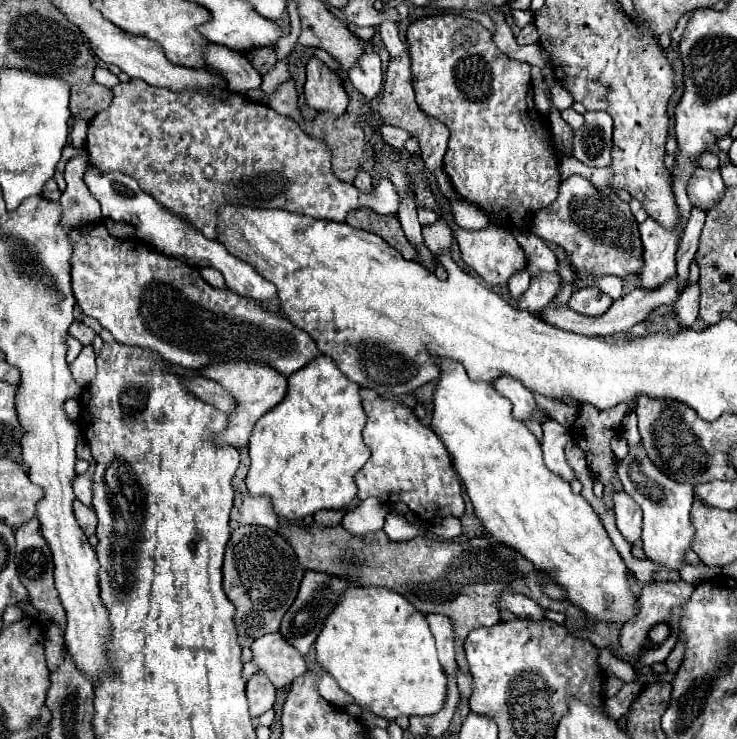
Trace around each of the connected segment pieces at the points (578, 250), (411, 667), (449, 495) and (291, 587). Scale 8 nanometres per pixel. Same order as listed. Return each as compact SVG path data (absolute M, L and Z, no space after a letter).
M579 174L569 176L567 180L561 182L559 196L555 198L555 202L533 216L533 228L537 236L555 242L565 250L575 272L589 272L593 276L613 274L619 278L627 278L627 276L635 276L643 268L643 248L637 230L637 220L631 214L629 204L621 202L615 194L601 194L587 178Z
M349 588L335 612L327 618L315 642L317 662L339 682L339 686L355 698L363 708L371 708L377 716L393 722L399 714L431 716L437 714L447 696L447 676L437 660L435 638L431 636L425 614L417 612L403 596L389 588Z
M375 398L363 402L363 408L367 414L363 440L371 448L371 458L355 476L359 486L357 498L365 500L375 496L385 504L391 504L391 498L393 502L405 502L421 520L439 516L459 518L465 512L461 484L453 470L451 456L435 432L423 426L415 412L399 402Z
M261 526L235 528L225 550L223 588L237 608L235 624L239 636L261 638L267 632L275 632L297 596L301 578L303 568L297 564L293 548L281 534L271 530L269 536L269 528Z

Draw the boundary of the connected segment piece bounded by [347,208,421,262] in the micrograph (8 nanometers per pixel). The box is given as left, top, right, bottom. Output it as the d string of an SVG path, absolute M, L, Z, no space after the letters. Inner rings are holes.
M361 208L361 210L349 212L347 224L353 226L353 228L363 228L367 232L373 232L373 234L381 236L387 244L391 244L393 248L397 248L407 260L421 262L419 252L405 238L403 228L401 228L397 216L379 216L375 212L371 212L369 208Z

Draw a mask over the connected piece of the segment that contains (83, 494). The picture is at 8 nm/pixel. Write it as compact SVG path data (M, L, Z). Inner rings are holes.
M89 468L85 474L75 474L75 478L73 478L73 492L75 492L75 498L81 500L85 506L91 506L91 500L93 500L91 476L93 476L93 468Z

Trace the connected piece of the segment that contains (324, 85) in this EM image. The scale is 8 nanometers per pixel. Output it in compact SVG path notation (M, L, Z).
M311 58L307 64L305 102L317 112L329 112L333 116L345 114L349 102L343 84L335 84L335 80L331 80L331 70L317 58Z

